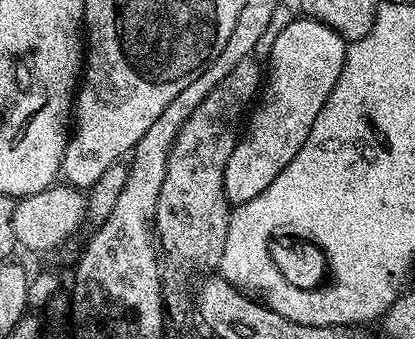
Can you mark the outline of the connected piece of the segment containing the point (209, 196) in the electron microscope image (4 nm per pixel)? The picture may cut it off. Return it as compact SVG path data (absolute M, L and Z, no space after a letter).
M252 59L238 63L238 67L234 67L234 71L230 71L230 75L226 75L226 79L222 79L210 95L198 103L198 107L194 107L190 119L186 119L172 144L170 159L166 163L166 179L156 204L154 233L162 253L164 248L165 255L184 269L212 271L222 259L230 216L224 190L226 163L230 163L230 155L245 120L244 108L252 92L257 88L256 93L262 85L262 69L258 66Z

